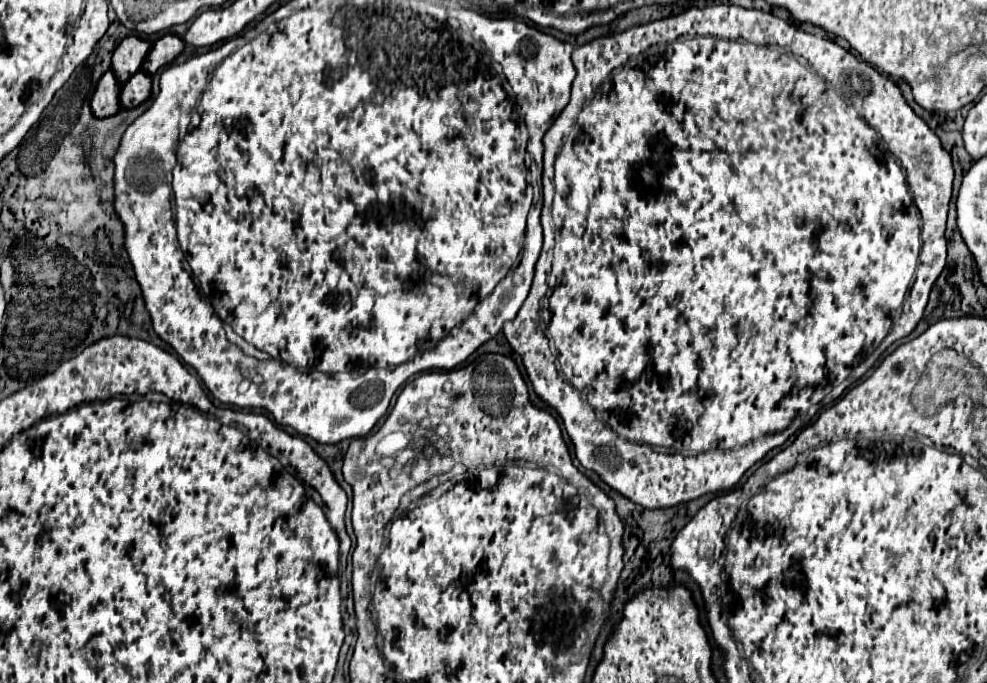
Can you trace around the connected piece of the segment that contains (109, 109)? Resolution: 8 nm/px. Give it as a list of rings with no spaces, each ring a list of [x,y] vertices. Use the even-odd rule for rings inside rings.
[[[106,71],[98,81],[90,99],[90,109],[94,109],[94,117],[98,119],[118,113],[118,81],[112,71]]]

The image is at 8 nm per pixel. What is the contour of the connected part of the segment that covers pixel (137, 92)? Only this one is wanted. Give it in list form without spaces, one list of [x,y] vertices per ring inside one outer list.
[[[138,71],[134,77],[130,77],[128,83],[122,85],[122,95],[120,95],[120,107],[122,109],[132,109],[138,107],[142,101],[146,101],[150,97],[150,75],[146,75],[144,71]]]

